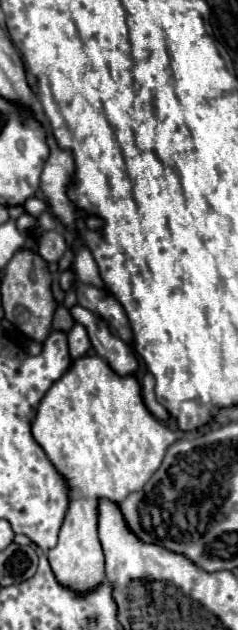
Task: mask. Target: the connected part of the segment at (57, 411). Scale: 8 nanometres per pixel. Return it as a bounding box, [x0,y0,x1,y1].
[31,355,177,593]

